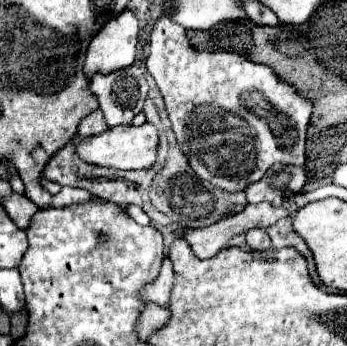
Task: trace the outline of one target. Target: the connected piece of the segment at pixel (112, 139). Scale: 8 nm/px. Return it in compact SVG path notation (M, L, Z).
M145 123L141 127L123 125L107 129L101 135L95 135L91 139L77 139L75 137L77 153L83 161L99 167L109 169L123 169L123 171L135 171L135 169L151 169L157 159L157 147L159 147L159 133L151 123Z

